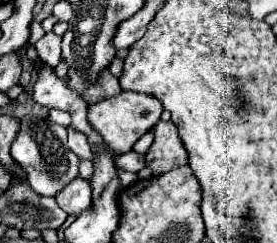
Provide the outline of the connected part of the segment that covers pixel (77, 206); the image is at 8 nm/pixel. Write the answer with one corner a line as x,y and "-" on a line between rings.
77,177
73,183
69,183
57,195
57,203
63,207
63,211
77,217
81,211
91,207
91,187
89,187
89,183
85,179

